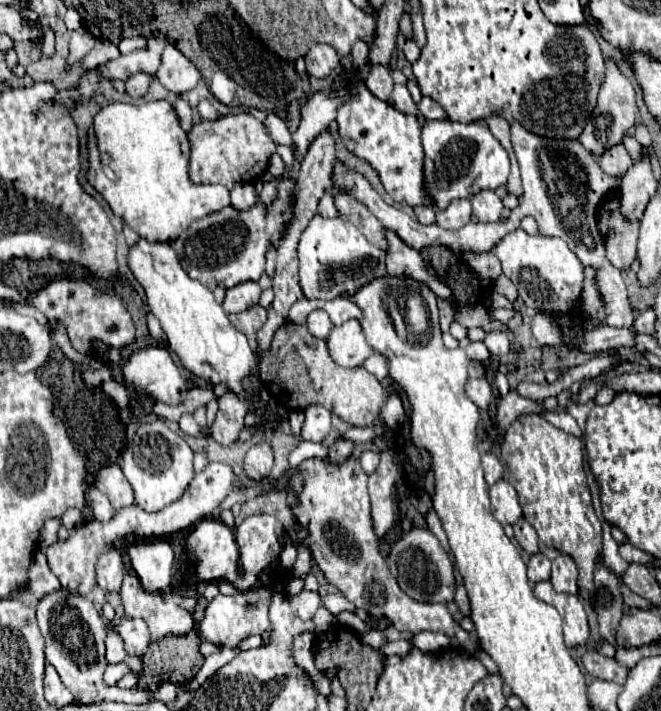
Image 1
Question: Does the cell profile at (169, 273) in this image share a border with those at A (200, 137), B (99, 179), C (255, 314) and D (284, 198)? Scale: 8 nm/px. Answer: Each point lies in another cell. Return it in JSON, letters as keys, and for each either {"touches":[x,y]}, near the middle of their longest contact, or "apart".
{"A":"apart","B":{"touches":[154,242]},"C":{"touches":[241,334]},"D":{"touches":[186,271]}}

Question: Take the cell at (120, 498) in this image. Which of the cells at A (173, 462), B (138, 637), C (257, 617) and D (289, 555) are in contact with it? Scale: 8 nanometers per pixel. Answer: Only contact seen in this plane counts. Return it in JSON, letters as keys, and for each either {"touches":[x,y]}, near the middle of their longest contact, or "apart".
{"A":{"touches":[128,481]},"B":"apart","C":"apart","D":"apart"}

